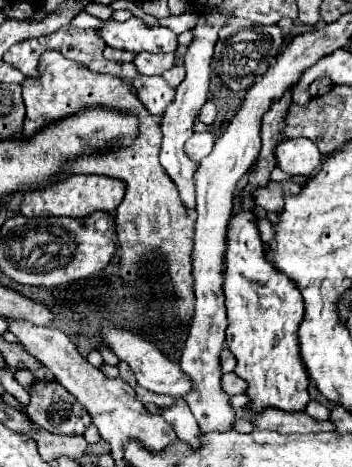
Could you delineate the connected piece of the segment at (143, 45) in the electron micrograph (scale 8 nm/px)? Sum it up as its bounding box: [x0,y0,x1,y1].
[99,17,177,53]

